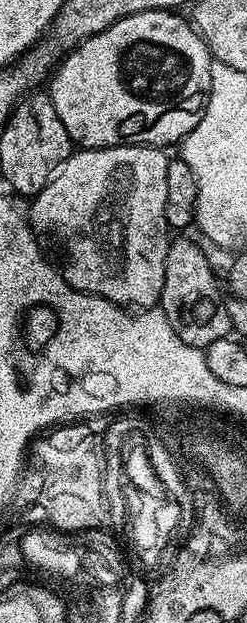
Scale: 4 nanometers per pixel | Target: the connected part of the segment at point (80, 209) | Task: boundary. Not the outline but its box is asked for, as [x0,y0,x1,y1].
[30,145,169,309]

